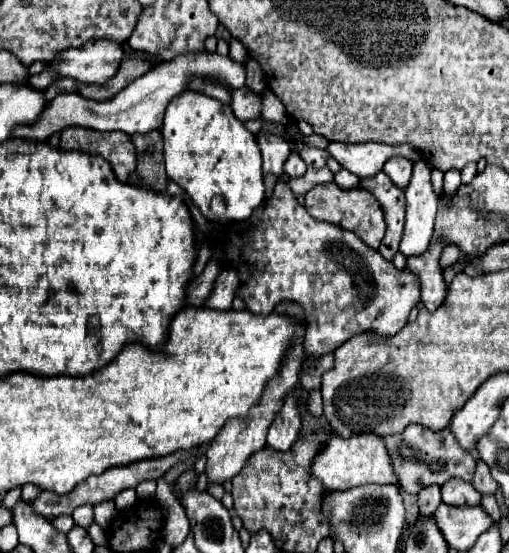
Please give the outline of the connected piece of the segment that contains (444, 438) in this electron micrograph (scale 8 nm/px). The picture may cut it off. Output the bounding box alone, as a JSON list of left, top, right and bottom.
[384,424,476,494]

